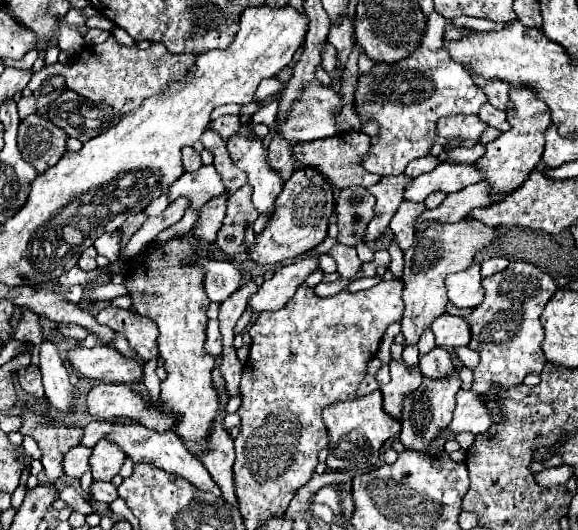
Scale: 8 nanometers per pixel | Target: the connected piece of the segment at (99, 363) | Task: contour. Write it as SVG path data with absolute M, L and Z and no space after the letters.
M76 345L67 356L71 366L85 378L123 384L141 382L143 378L143 368L135 358L125 356L109 345L92 348Z

